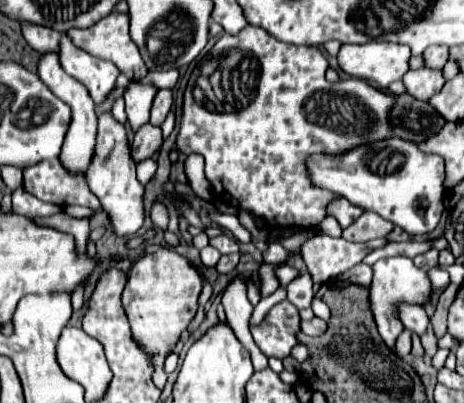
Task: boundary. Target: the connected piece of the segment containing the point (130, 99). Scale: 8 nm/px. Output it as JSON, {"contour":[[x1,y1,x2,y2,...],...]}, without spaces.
{"contour":[[133,83,125,89,125,111,133,131,137,131,145,121,149,121,149,109,155,93,157,89,145,83]]}

